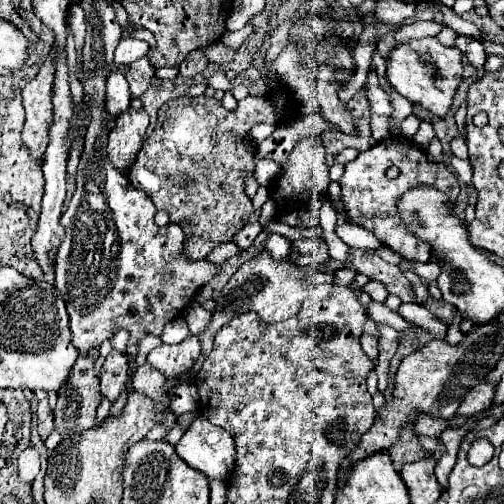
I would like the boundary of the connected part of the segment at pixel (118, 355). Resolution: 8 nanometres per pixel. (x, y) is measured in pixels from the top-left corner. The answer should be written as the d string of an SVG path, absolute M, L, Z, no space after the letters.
M112 350L100 370L100 392L114 402L122 388L126 388L128 382L128 360L122 352Z

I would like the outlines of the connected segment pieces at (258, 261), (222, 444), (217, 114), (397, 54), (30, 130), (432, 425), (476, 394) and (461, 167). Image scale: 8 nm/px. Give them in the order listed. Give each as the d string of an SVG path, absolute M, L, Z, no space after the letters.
M262 250L258 256L244 262L236 274L226 282L222 292L216 298L216 310L212 312L212 320L206 326L206 330L200 332L200 344L202 344L202 356L212 352L212 340L216 332L228 324L230 318L242 314L242 312L256 312L260 322L274 324L280 320L288 320L294 316L300 308L300 304L306 300L310 292L310 284L304 278L304 270L296 268L290 260L276 262L266 250Z
M200 414L176 444L176 452L206 478L226 480L234 468L236 446L224 428L206 422L206 416Z
M180 96L176 100L166 102L158 110L158 124L150 138L144 140L136 160L128 168L128 180L134 188L146 192L158 210L170 214L170 222L182 226L188 222L192 226L192 236L184 240L184 252L190 260L206 258L212 248L220 242L230 242L232 236L244 226L244 220L252 212L252 202L244 192L244 174L254 170L254 144L248 140L248 130L256 122L276 124L274 106L266 96L246 96L237 102L236 112L228 112L218 100L208 96L186 98Z
M426 36L412 40L412 44L396 44L388 54L388 80L390 84L410 102L422 104L438 116L444 116L452 104L452 96L462 80L460 50L454 46L444 46L436 36Z
M46 60L32 82L22 88L22 100L26 108L26 124L22 130L22 140L30 154L42 160L48 144L48 128L52 124L52 82L54 64Z
M420 412L416 414L416 420L414 420L414 430L418 436L438 438L446 426L448 426L446 420L438 420L438 418L432 418L430 414L420 414Z
M482 380L482 384L474 386L466 398L462 400L460 408L456 414L462 414L462 416L472 416L472 414L478 414L482 410L488 410L492 406L492 400L494 400L494 392L496 392L496 384L488 382L488 380Z
M450 154L450 160L452 160L452 168L456 170L458 178L464 182L464 184L470 184L472 182L472 166L468 160L460 160L456 158L454 154Z

